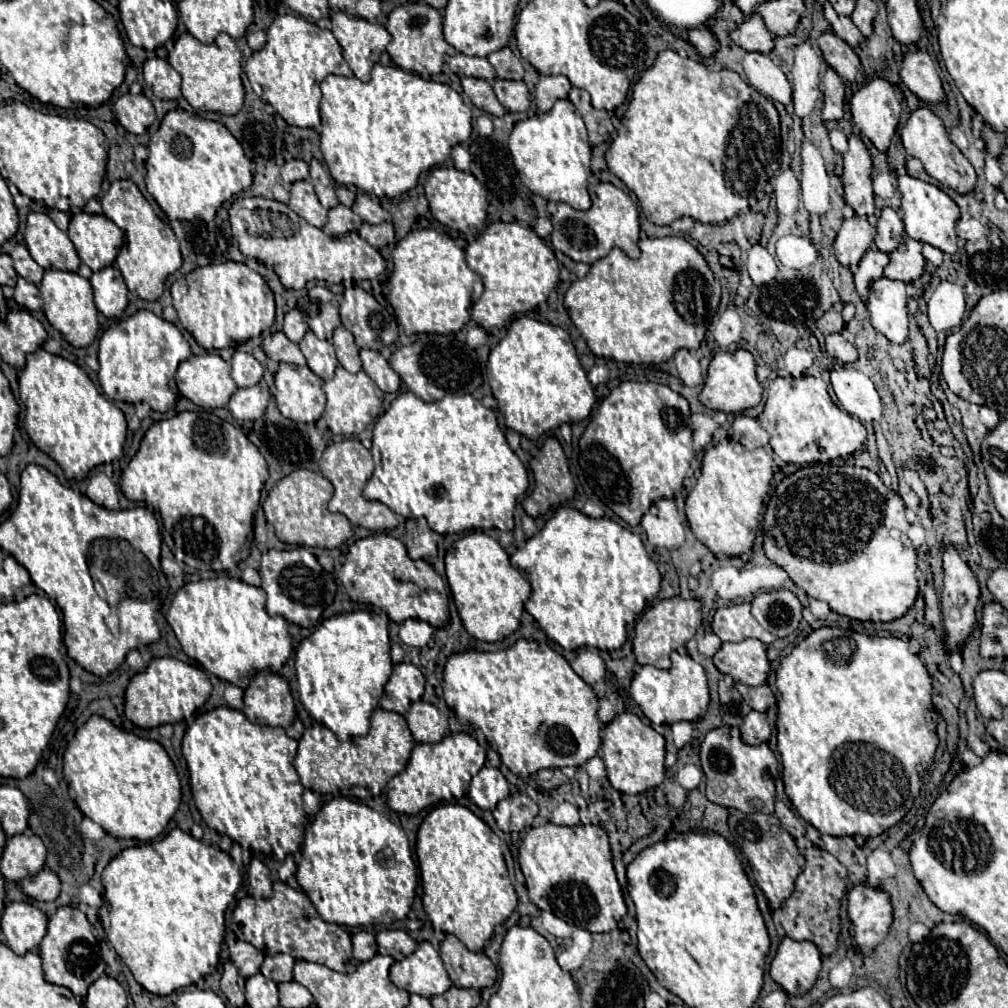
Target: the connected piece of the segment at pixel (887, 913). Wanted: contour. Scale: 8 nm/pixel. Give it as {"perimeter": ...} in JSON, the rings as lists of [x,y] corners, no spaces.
{"perimeter":[[[857,882],[849,890],[849,918],[853,922],[853,944],[859,952],[871,952],[881,944],[893,922],[891,894]]]}

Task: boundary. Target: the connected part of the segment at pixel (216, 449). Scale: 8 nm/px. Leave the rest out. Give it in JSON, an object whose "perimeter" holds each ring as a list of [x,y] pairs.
{"perimeter":[[[179,412],[169,420],[155,422],[141,440],[141,446],[121,478],[121,492],[135,502],[145,502],[161,514],[165,530],[173,536],[175,556],[191,568],[227,572],[235,570],[249,556],[253,536],[253,514],[259,506],[259,494],[269,478],[263,454],[233,424],[217,418],[213,412]]]}

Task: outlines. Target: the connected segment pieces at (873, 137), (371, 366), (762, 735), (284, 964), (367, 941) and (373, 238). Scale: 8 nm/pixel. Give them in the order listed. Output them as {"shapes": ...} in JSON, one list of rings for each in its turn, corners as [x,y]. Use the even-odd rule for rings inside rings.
{"shapes":[[[[873,78],[853,94],[849,106],[861,134],[879,150],[887,150],[901,118],[901,104],[893,86],[883,78]]],[[[361,350],[361,362],[363,362],[363,370],[367,372],[367,376],[383,390],[383,392],[399,392],[401,388],[401,378],[397,372],[393,372],[393,368],[389,366],[389,362],[377,352],[377,350]]],[[[751,710],[745,716],[743,724],[741,724],[741,738],[743,738],[743,742],[751,744],[751,746],[757,746],[757,744],[767,742],[769,734],[771,734],[771,728],[769,728],[767,718],[761,712]]],[[[287,954],[265,956],[265,962],[263,962],[265,970],[271,974],[271,980],[277,984],[293,980],[293,964],[295,964],[295,960]]],[[[361,930],[361,932],[353,934],[353,956],[355,956],[359,962],[371,960],[375,954],[377,954],[375,936],[373,936],[371,932]]],[[[383,222],[383,224],[363,224],[359,228],[359,236],[363,240],[367,240],[371,246],[375,246],[377,250],[385,248],[385,246],[391,246],[395,242],[395,232],[393,232],[393,224],[389,222]]]]}

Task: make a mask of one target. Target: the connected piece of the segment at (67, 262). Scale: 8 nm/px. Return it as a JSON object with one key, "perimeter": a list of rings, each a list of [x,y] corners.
{"perimeter":[[[31,212],[27,216],[25,242],[31,252],[31,258],[45,270],[57,268],[67,272],[79,270],[79,256],[69,240],[67,232],[59,230],[55,222],[43,212]]]}

